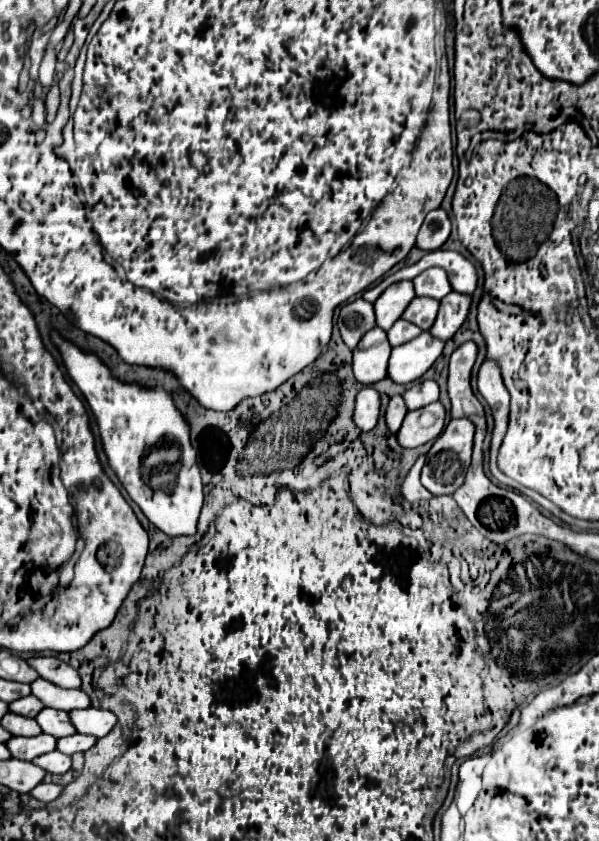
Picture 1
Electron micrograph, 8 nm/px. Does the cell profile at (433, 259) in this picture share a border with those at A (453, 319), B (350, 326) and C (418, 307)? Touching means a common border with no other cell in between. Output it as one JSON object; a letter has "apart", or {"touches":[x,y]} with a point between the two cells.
{"A":{"touches":[462,293]},"B":{"touches":[367,300]},"C":"apart"}

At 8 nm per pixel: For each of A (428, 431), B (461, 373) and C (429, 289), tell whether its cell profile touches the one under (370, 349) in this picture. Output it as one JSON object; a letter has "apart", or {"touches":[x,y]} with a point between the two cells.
{"A":"apart","B":"apart","C":"apart"}

